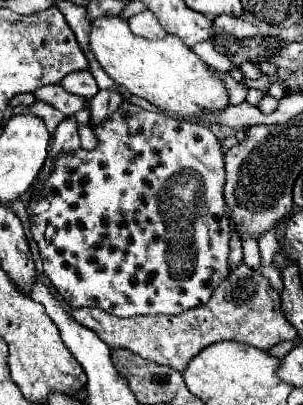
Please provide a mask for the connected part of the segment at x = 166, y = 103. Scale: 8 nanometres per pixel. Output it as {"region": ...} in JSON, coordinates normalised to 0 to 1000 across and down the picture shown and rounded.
{"region":[[[389,40],[330,44],[304,59],[297,119],[383,207],[416,227],[488,247],[535,277],[601,296],[647,296],[667,281],[713,281],[752,262],[752,222],[733,193],[568,84],[548,84],[535,99],[462,99],[455,89],[436,89],[422,54]]]}

